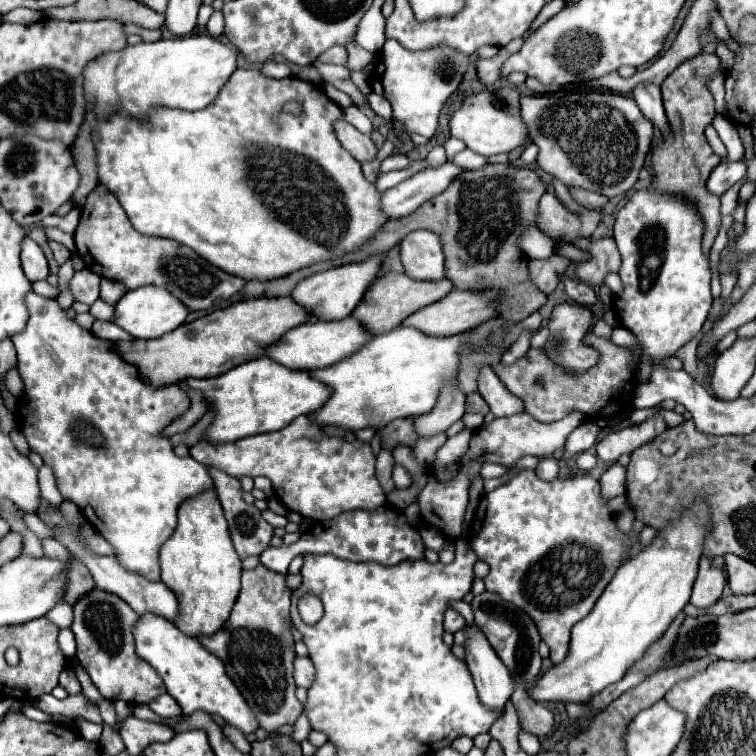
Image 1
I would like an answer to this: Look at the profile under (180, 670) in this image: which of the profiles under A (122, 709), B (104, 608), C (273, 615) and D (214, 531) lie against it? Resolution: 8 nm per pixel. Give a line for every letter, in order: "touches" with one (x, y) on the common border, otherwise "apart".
A: apart
B: touches (144, 659)
C: touches (230, 679)
D: touches (183, 631)

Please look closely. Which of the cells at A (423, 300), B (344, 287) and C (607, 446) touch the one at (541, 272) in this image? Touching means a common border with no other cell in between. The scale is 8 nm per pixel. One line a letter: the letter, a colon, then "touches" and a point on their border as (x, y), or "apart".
A: apart
B: apart
C: apart

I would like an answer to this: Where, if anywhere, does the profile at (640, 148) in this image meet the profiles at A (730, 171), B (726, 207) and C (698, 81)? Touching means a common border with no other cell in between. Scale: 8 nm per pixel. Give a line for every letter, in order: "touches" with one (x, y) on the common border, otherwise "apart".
A: apart
B: apart
C: touches (648, 153)

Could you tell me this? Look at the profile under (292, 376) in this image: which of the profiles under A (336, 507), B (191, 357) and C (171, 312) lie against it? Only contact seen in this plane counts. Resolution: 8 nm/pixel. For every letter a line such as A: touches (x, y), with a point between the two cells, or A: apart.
A: touches (257, 433)
B: touches (225, 371)
C: apart

